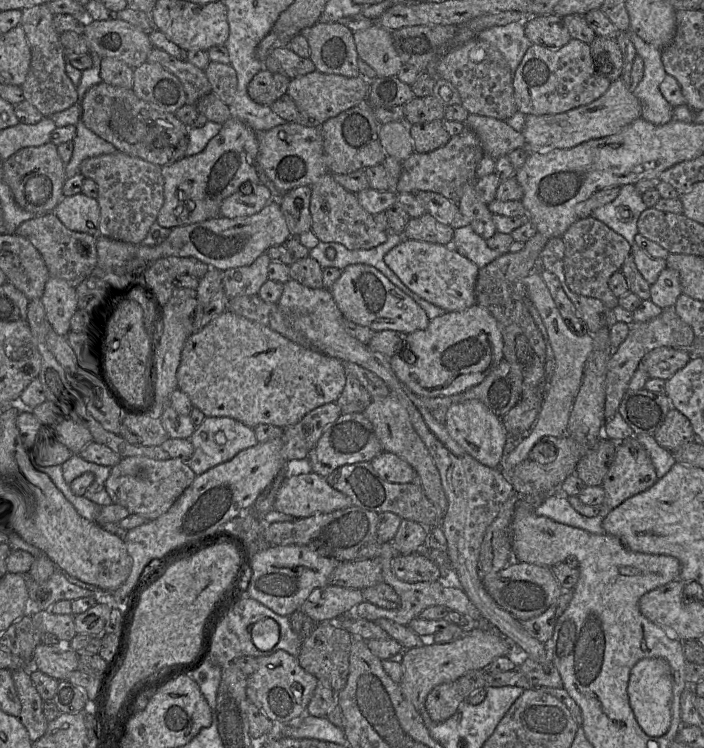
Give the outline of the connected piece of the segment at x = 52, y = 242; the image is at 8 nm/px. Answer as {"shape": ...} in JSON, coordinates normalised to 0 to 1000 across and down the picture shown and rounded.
{"shape":[[[75,283],[34,295],[20,313],[36,317],[48,328],[58,340],[72,370],[89,373],[108,385],[122,372],[135,366],[136,317],[97,306]]]}

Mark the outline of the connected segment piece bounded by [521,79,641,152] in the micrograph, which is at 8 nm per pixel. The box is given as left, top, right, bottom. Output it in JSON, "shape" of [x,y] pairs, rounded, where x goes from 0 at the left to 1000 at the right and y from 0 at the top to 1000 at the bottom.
{"shape":[[[882,106],[868,110],[864,120],[845,135],[793,152],[747,154],[740,176],[751,203],[817,197],[839,186],[866,182],[911,156],[911,140],[899,122]]]}

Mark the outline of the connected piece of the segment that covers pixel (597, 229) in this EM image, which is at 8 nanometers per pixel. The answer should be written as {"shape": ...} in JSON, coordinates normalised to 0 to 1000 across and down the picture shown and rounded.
{"shape":[[[837,289],[821,293],[798,316],[803,326],[801,368],[808,386],[817,393],[842,397],[854,401],[864,414],[879,408],[879,398],[868,389],[864,377],[871,365],[882,360],[888,346],[898,337],[893,324],[861,299]]]}

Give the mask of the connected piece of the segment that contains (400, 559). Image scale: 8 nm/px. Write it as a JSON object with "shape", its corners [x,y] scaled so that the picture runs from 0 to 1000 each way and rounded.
{"shape":[[[601,738],[582,742],[564,741],[555,759],[561,770],[574,778],[616,778],[626,773],[624,758]]]}

